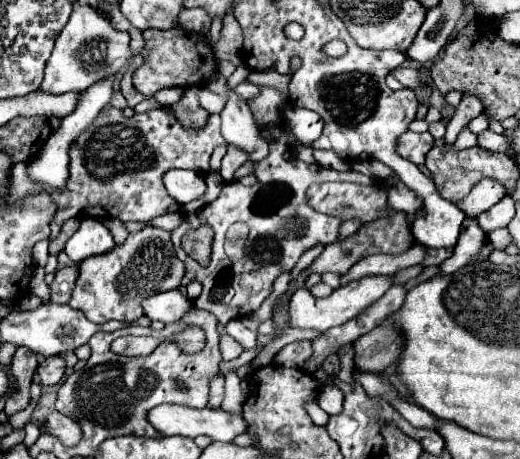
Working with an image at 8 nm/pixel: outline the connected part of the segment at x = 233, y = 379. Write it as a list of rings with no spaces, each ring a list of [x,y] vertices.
[[[234,373],[226,375],[226,397],[224,397],[224,411],[230,411],[234,415],[242,415],[242,405],[244,405],[244,395],[240,391],[240,379]]]

